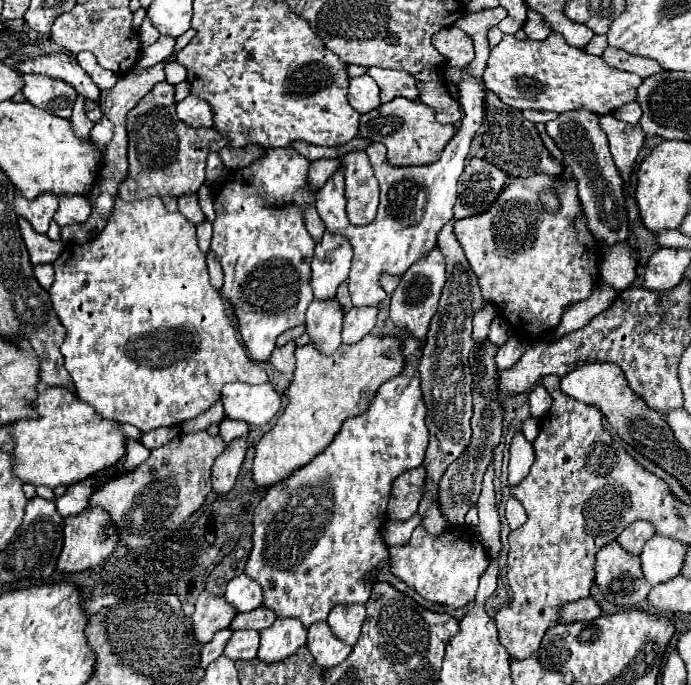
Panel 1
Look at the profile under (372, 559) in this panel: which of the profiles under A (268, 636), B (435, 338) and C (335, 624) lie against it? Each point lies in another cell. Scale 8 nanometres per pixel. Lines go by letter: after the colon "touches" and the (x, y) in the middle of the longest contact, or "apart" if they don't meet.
A: touches (295, 618)
B: touches (425, 417)
C: touches (343, 604)

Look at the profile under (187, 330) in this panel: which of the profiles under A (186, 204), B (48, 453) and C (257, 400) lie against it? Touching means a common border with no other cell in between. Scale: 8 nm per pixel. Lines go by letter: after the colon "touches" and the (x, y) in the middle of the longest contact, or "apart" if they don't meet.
A: touches (187, 218)
B: touches (95, 408)
C: touches (241, 382)

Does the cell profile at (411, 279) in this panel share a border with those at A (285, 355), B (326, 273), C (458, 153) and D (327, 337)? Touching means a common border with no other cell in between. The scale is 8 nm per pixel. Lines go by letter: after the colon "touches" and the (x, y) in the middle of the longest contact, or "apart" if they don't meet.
A: apart
B: apart
C: touches (417, 260)
D: apart

